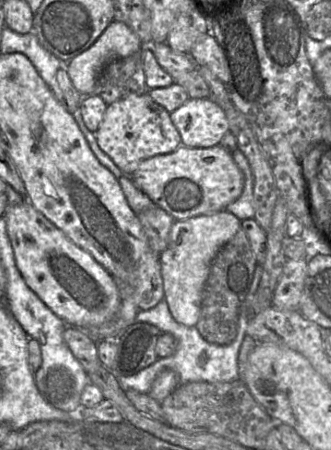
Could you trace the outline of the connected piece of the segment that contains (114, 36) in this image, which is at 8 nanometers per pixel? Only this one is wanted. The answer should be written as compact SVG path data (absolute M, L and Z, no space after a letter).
M113 20L89 48L66 63L66 70L73 86L82 95L91 95L100 72L108 63L139 53L144 46L129 26L124 22Z

